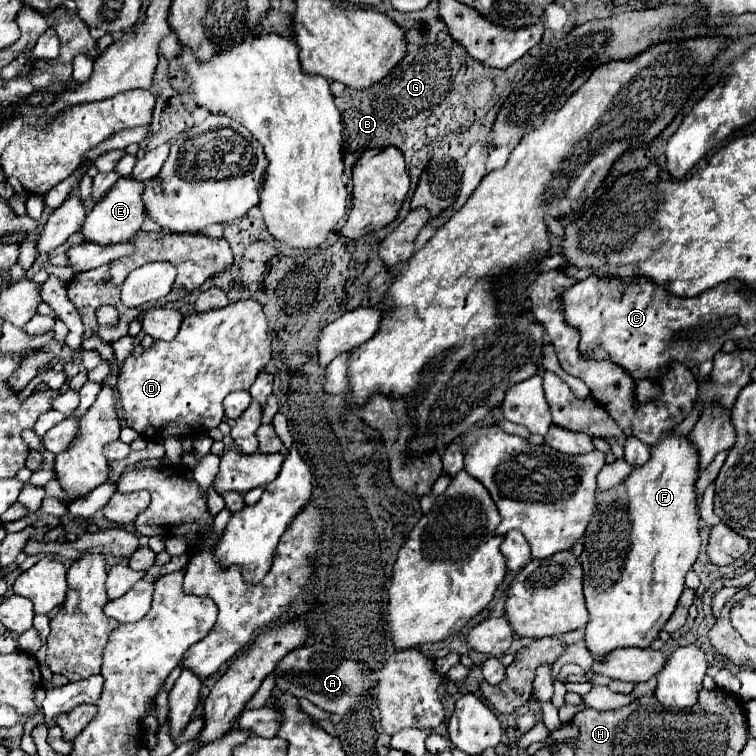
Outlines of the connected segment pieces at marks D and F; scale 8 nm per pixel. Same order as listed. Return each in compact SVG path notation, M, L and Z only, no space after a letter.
M237 300L225 308L213 308L213 310L207 310L207 312L195 312L191 314L189 318L183 320L181 324L181 330L179 334L171 340L171 342L165 342L165 340L157 340L151 348L147 348L141 356L129 356L123 364L123 370L119 374L119 394L121 394L121 408L125 410L125 420L127 424L137 430L143 438L155 438L157 436L177 436L177 438L183 438L183 436L199 436L199 434L205 434L207 430L219 426L219 422L223 420L225 412L223 412L223 400L229 392L233 390L249 390L251 384L255 382L255 378L259 376L259 372L265 368L265 364L269 364L271 360L271 334L267 330L267 316L263 312L263 306L257 302L257 300Z
M665 434L663 440L651 448L651 458L643 466L635 466L633 472L613 490L597 492L599 514L593 516L583 544L583 590L589 610L589 624L585 628L585 644L595 660L605 660L617 648L649 648L663 630L663 624L675 612L677 600L685 588L685 574L697 560L699 516L697 516L697 454L687 438L677 434Z

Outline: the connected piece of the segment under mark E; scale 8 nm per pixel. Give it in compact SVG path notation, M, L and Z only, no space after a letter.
M129 176L119 178L117 184L87 212L85 222L81 226L81 234L85 236L85 240L99 244L99 246L109 246L109 244L119 244L119 242L131 240L141 230L141 224L145 220L141 192L147 186L155 188L155 178L147 180L147 182L139 182L139 180L133 180Z

